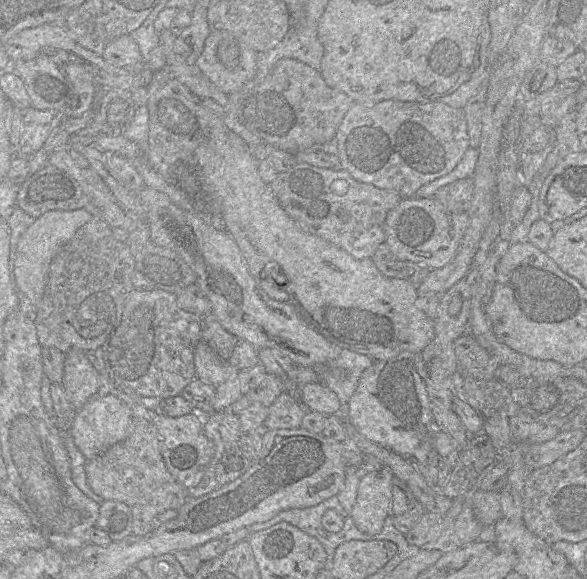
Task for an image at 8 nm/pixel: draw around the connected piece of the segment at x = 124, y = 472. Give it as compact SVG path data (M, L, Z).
M133 418L128 437L87 460L85 470L88 483L98 496L123 502L130 508L135 535L147 534L152 519L165 510L179 510L187 499L188 490L167 471L156 426L144 419Z

